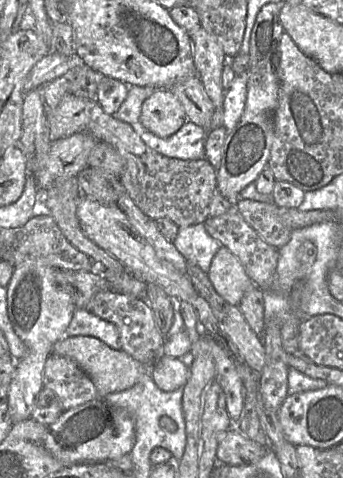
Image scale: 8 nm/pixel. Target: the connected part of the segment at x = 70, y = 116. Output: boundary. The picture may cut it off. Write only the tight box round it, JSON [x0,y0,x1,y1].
[46,94,217,227]

